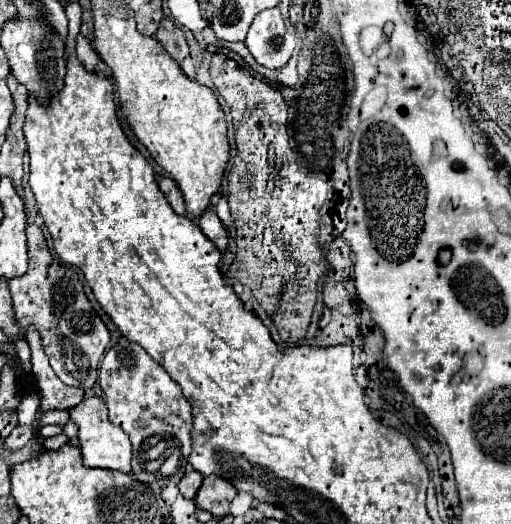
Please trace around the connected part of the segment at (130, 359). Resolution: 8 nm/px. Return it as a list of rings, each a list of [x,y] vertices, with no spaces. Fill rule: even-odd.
[[[120,339],[104,355],[100,369],[102,399],[108,405],[110,421],[120,425],[132,441],[132,475],[152,487],[166,487],[170,481],[180,483],[186,473],[192,447],[192,413],[190,403],[172,377],[138,345]]]

